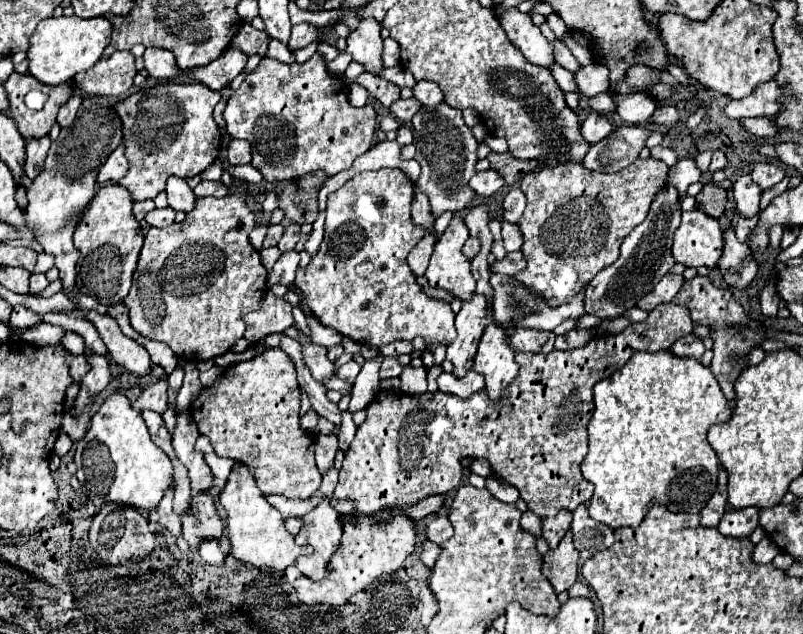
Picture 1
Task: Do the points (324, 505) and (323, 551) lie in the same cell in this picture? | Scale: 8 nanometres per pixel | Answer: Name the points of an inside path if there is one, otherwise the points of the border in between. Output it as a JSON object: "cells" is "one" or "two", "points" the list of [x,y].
{"cells":"one","points":[[322,542]]}

